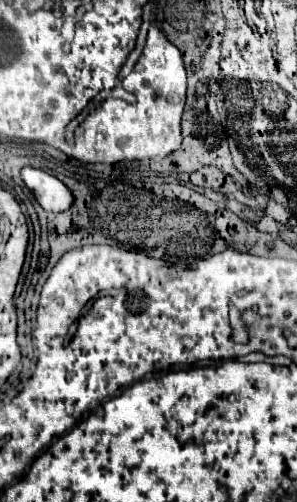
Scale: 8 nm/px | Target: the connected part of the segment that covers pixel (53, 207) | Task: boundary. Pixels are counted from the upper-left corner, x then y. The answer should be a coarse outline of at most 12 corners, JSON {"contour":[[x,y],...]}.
{"contour":[[22,169],[22,179],[48,213],[72,207],[72,191],[54,175]]}

